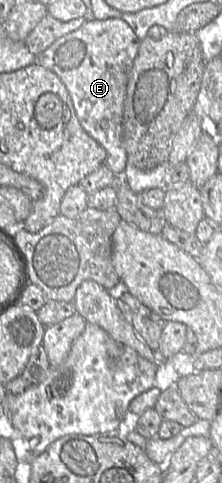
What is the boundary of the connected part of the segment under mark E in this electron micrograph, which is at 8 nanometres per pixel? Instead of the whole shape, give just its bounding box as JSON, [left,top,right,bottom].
[34,19,139,175]

